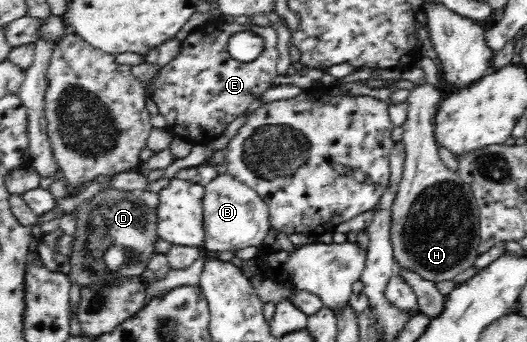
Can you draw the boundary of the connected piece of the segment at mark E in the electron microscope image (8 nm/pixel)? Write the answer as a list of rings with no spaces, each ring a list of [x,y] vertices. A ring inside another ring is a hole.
[[[212,19],[204,22],[201,27],[195,29],[192,39],[187,39],[181,42],[180,53],[176,57],[176,59],[166,64],[166,66],[162,68],[160,73],[158,73],[158,77],[156,77],[156,80],[154,82],[154,87],[156,88],[156,90],[154,91],[154,100],[156,102],[156,106],[158,106],[158,111],[160,112],[160,115],[162,115],[164,119],[166,119],[166,123],[168,124],[166,129],[170,133],[173,133],[176,137],[179,137],[180,139],[190,143],[202,145],[206,145],[212,141],[215,141],[217,138],[222,136],[222,133],[227,129],[228,124],[230,124],[235,119],[238,119],[240,115],[244,115],[244,112],[247,111],[252,102],[260,98],[268,89],[271,89],[273,81],[278,75],[277,65],[278,59],[280,59],[280,53],[278,53],[278,35],[276,34],[276,27],[275,25],[268,25],[268,27],[264,27],[258,24],[255,28],[250,27],[250,25],[244,25],[242,29],[240,29],[240,23],[227,23],[223,19]],[[242,29],[246,31],[256,32],[258,35],[262,36],[263,39],[262,53],[260,54],[260,57],[258,57],[258,59],[252,61],[251,63],[241,63],[235,60],[232,61],[230,59],[229,51],[227,50],[227,43],[230,37],[232,37],[232,35],[238,33]]]

